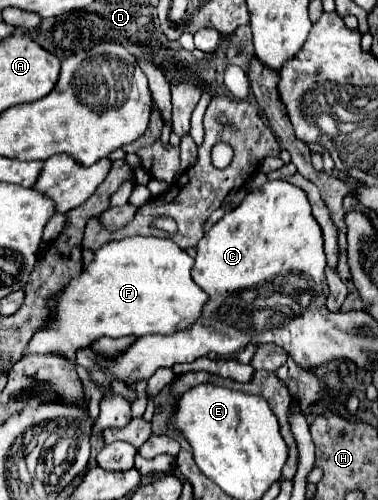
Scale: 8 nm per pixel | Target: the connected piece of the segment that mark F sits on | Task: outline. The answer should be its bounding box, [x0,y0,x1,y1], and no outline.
[23,236,207,362]

